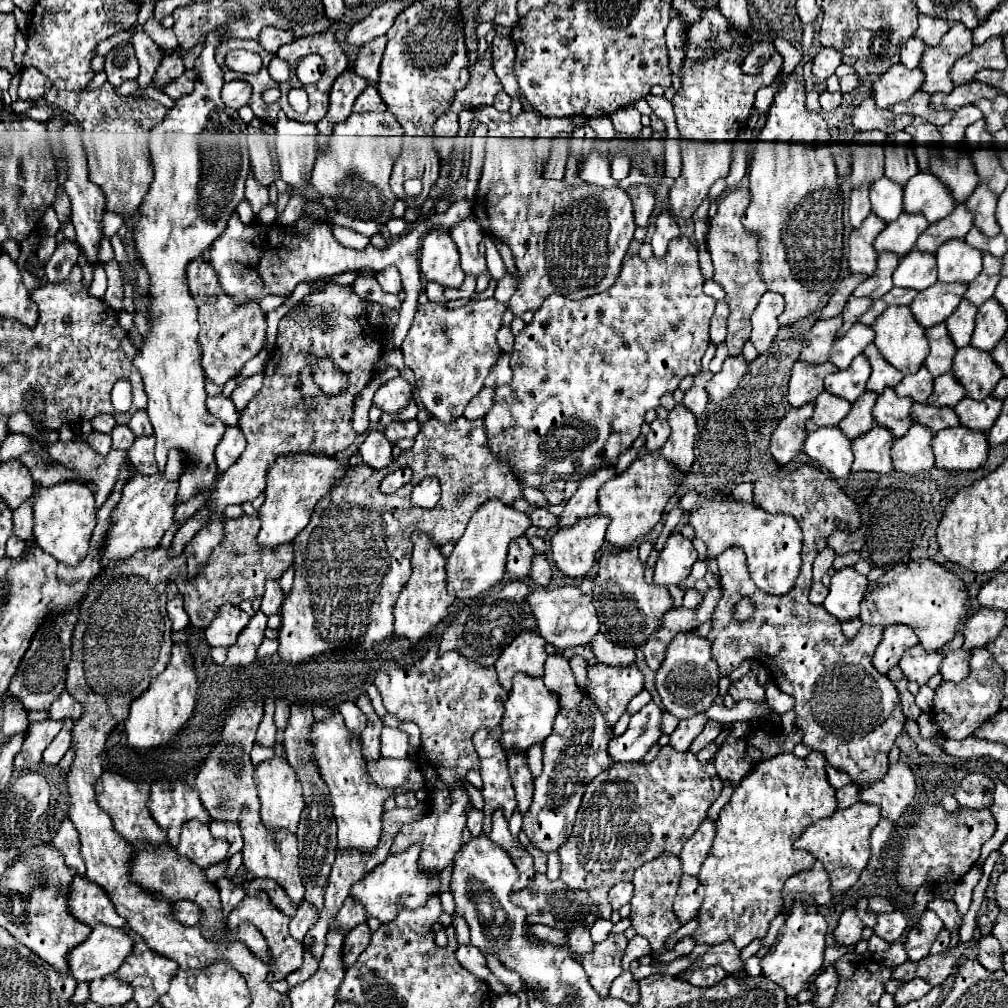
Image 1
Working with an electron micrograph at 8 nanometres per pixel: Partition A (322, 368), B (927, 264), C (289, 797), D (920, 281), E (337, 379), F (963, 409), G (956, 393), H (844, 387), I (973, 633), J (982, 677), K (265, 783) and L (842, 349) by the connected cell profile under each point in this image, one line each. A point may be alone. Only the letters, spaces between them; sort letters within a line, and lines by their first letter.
A E
B D
C K
F
G
H
I
J
L

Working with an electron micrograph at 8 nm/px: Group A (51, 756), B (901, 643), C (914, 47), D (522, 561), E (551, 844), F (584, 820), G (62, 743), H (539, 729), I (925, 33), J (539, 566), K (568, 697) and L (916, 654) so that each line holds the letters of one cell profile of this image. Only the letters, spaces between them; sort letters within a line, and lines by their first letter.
A G
B
C
D
E
F
H
I
J
K
L

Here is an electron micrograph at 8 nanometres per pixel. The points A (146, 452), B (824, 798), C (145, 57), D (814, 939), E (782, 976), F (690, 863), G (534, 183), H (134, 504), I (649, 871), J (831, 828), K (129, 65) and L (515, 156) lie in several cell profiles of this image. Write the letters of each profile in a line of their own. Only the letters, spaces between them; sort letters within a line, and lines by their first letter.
A
B
C
D E
F
G L
H
I
J
K

